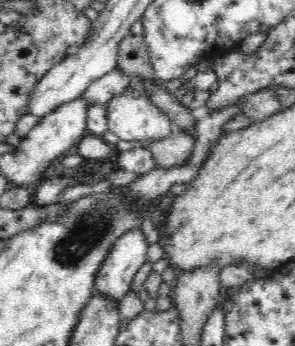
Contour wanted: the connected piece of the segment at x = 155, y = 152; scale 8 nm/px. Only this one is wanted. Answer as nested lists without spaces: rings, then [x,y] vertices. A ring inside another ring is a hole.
[[[175,129],[170,138],[154,141],[148,149],[154,157],[156,167],[170,168],[170,166],[184,166],[190,160],[194,147],[194,137]]]

